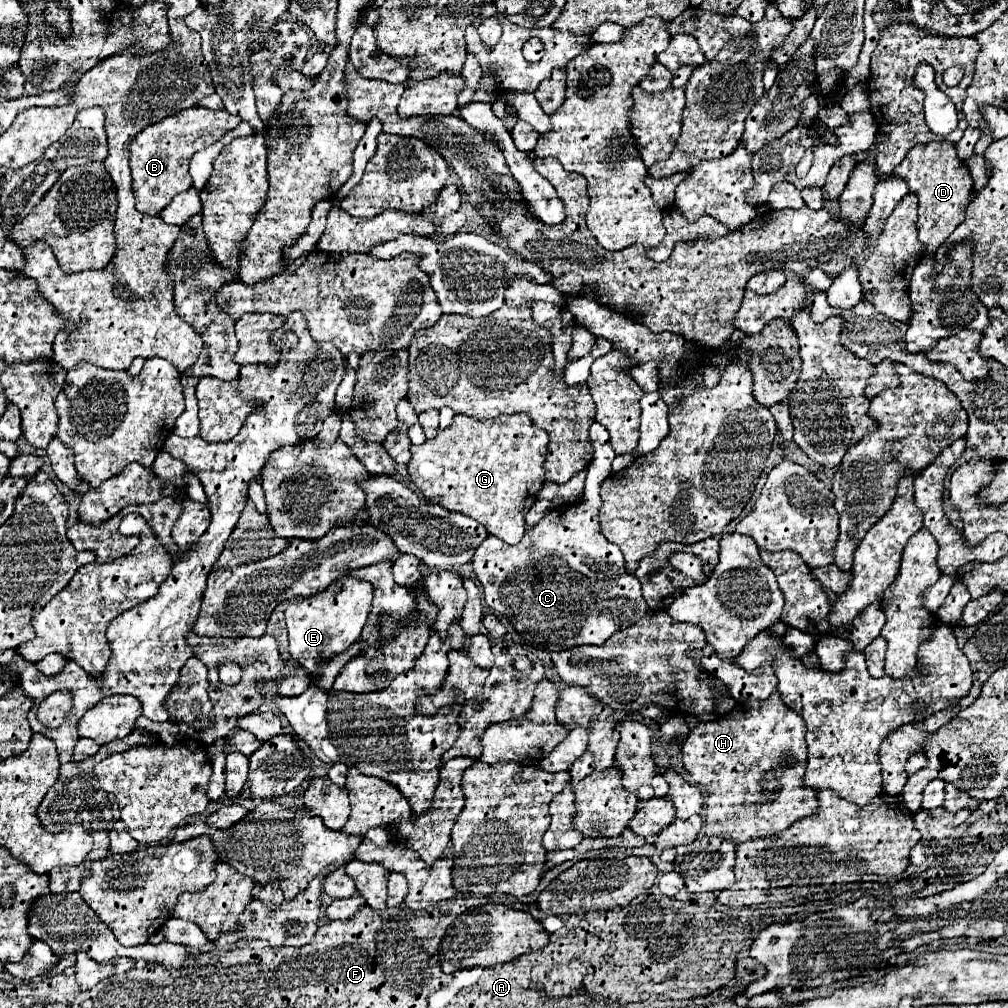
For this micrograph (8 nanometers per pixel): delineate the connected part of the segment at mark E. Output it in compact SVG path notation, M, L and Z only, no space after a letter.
M351 570L343 572L335 584L329 584L325 592L317 592L303 600L293 600L285 610L285 624L289 632L289 652L309 674L319 676L317 660L331 658L345 652L361 634L371 612L373 586L365 580L351 576Z

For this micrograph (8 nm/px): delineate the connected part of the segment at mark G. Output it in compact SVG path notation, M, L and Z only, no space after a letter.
M455 414L449 428L439 430L435 438L427 440L421 446L411 448L411 462L407 464L409 474L415 486L421 490L425 500L445 506L447 510L461 512L465 516L481 522L489 534L501 538L507 544L517 544L525 532L525 514L537 500L537 492L543 486L543 462L547 452L549 436L537 428L529 416L519 414L501 414L489 420L477 420L463 414Z

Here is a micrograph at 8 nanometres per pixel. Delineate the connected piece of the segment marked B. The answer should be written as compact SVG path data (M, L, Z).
M193 106L149 128L143 128L131 142L131 172L133 172L133 192L137 196L137 210L147 216L159 216L159 212L173 200L173 196L191 188L189 176L191 156L197 150L219 140L239 122L241 118L231 116L227 110L207 110L201 106Z

